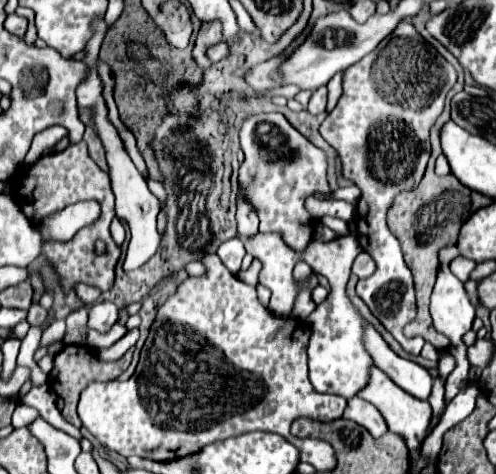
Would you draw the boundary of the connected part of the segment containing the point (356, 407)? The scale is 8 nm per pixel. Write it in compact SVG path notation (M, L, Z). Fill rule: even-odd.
M358 396L348 400L348 406L346 406L342 418L362 424L374 438L380 438L382 434L388 432L386 420L382 418L382 414L378 414L378 408L370 402L362 402L362 398L358 398Z

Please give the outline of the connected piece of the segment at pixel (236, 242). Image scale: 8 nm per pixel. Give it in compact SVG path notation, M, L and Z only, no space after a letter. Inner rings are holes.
M232 238L232 240L224 242L224 244L218 248L218 258L220 258L222 264L224 264L226 268L230 268L234 274L238 274L244 254L246 254L246 250L244 250L244 244L242 244L240 238Z

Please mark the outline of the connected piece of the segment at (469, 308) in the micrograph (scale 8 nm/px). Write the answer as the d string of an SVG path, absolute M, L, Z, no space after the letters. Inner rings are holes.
M449 264L439 267L430 297L430 314L434 328L446 334L450 342L462 342L462 336L472 328L476 308L470 304L464 284L452 274Z

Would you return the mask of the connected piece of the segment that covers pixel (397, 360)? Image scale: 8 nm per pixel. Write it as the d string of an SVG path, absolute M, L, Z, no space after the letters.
M370 324L366 326L366 332L364 332L364 344L370 356L374 358L376 366L384 374L388 374L394 384L398 384L402 390L406 390L418 400L428 400L434 378L430 376L426 368L422 368L420 364L412 360L400 358L396 352L392 352L392 348L384 342L384 338Z

